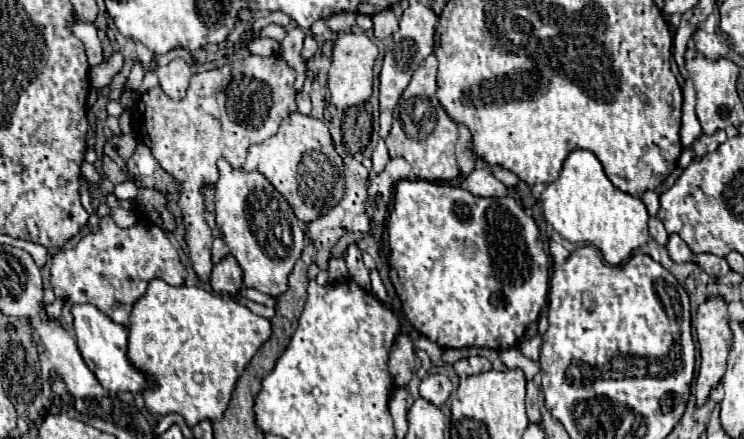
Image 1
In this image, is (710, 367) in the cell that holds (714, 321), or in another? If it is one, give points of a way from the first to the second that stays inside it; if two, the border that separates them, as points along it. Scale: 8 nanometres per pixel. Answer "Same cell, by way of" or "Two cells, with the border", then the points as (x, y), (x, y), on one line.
Same cell, by way of (711, 345)

